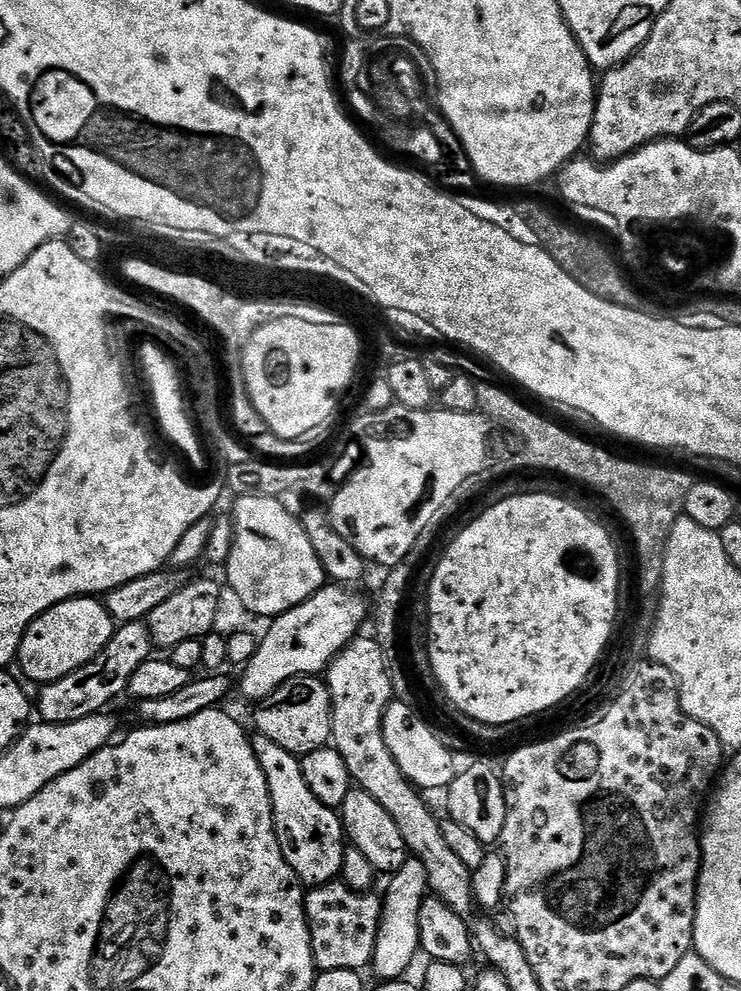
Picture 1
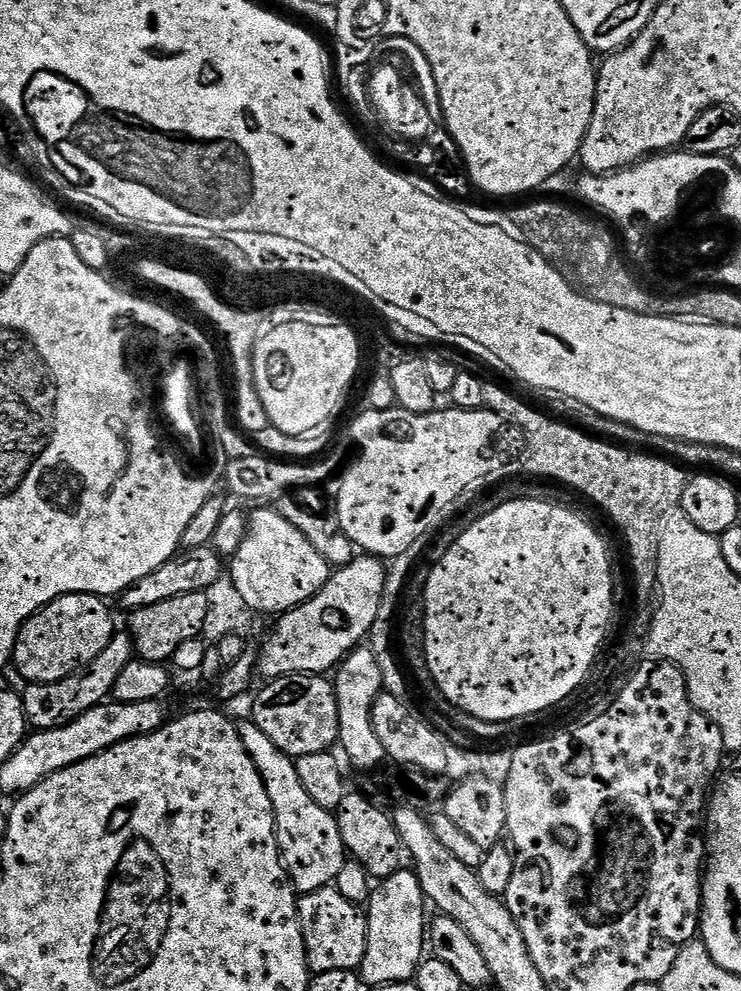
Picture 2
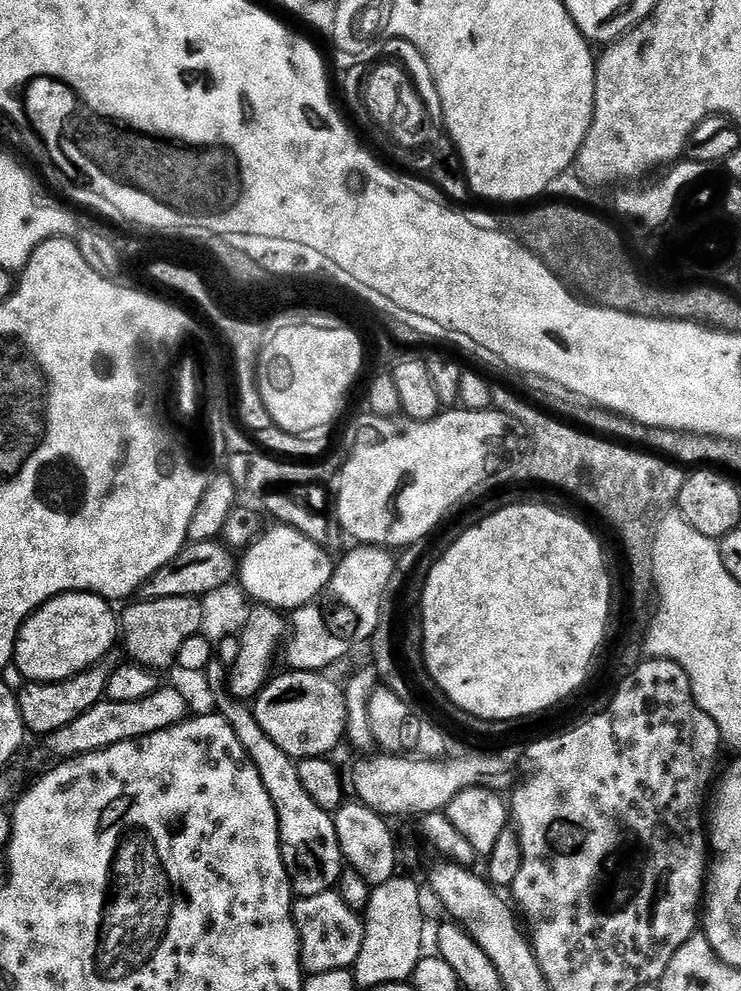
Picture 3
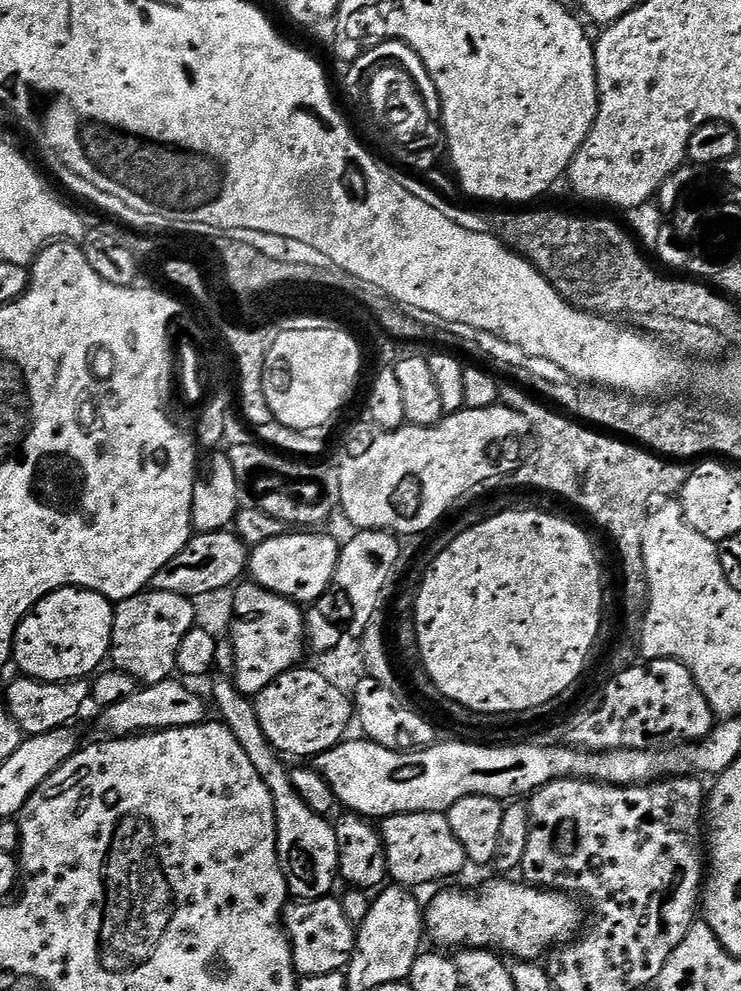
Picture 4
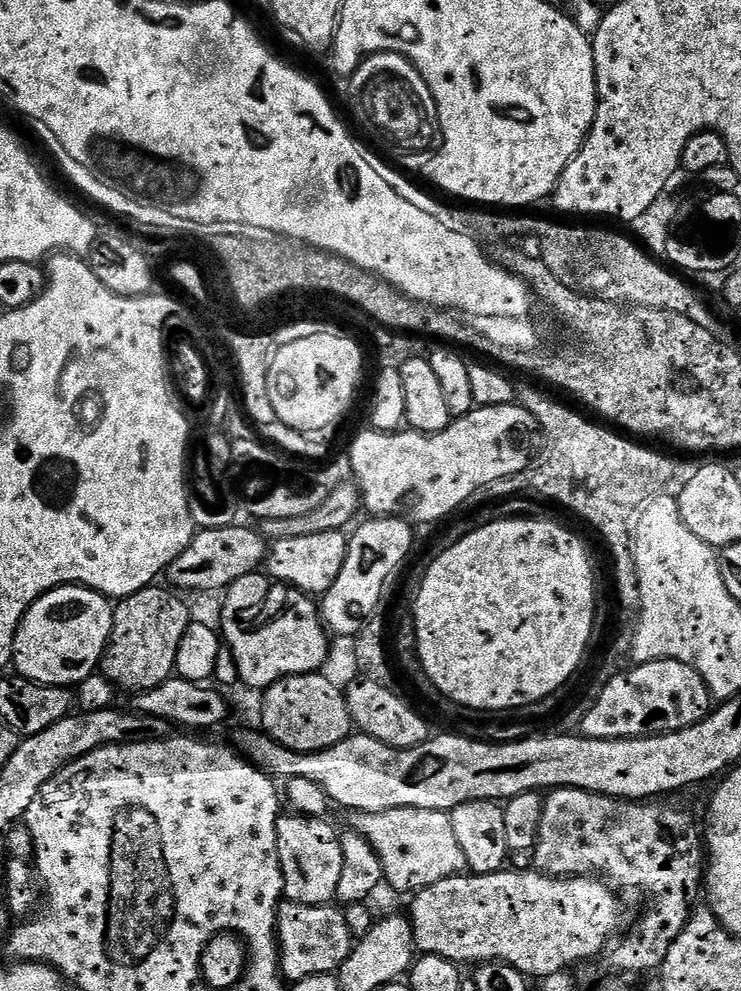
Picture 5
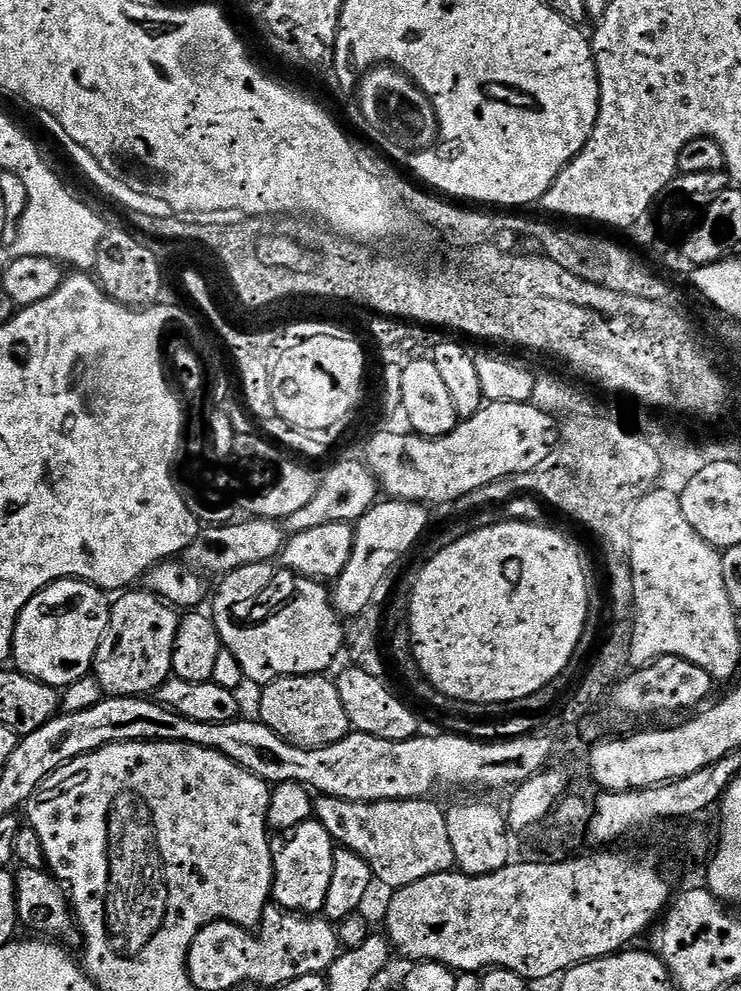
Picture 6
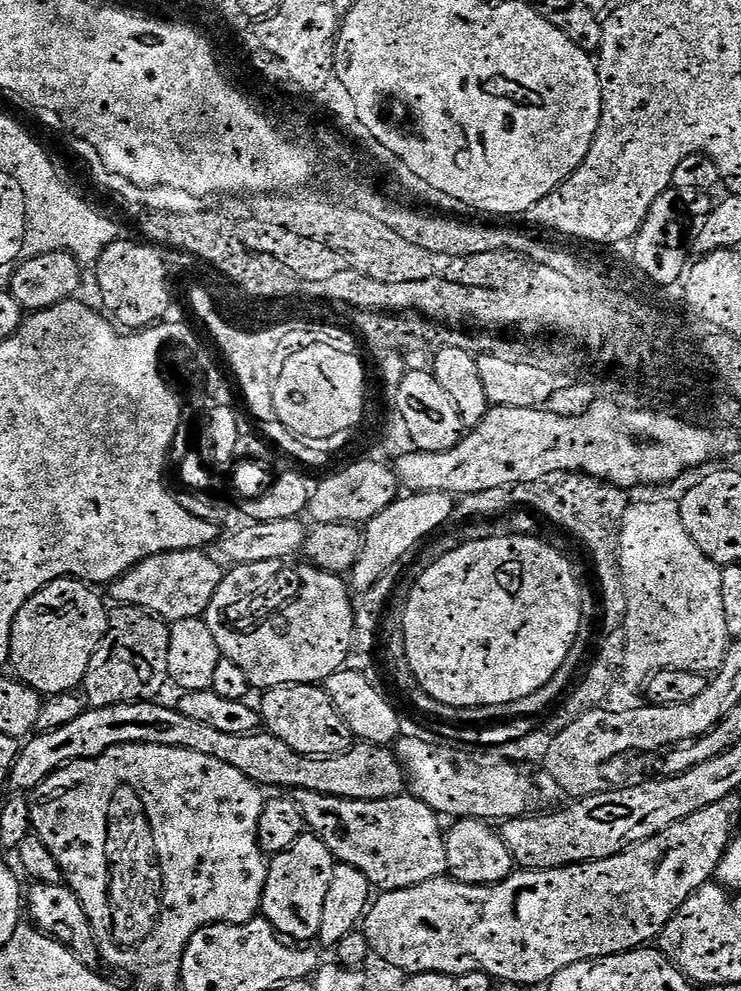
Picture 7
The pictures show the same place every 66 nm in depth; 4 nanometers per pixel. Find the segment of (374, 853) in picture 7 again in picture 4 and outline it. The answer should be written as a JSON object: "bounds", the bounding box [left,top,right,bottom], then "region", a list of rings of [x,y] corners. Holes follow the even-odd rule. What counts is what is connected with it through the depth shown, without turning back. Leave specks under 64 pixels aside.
{"bounds":[379,812,469,890],"region":[[[407,812],[397,816],[383,817],[379,825],[384,837],[384,848],[388,851],[388,875],[397,885],[417,890],[423,884],[456,876],[463,870],[469,858],[462,850],[462,842],[454,838],[450,822],[443,812]]]}

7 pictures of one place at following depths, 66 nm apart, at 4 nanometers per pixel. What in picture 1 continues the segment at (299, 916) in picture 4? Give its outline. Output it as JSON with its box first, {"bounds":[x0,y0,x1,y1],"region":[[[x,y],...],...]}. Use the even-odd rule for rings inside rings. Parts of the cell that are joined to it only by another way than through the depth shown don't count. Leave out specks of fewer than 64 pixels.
{"bounds":[305,882,384,972],"region":[[[342,882],[315,885],[305,895],[314,962],[320,972],[364,970],[371,965],[384,901],[375,891],[355,892]]]}

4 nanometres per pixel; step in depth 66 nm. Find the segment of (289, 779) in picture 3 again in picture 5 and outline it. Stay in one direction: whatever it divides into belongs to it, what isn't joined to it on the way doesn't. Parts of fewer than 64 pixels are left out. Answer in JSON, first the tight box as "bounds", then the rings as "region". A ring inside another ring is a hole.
{"bounds":[276,814,342,904],"region":[[[295,814],[281,815],[276,821],[278,858],[287,899],[303,904],[332,904],[336,900],[338,878],[342,878],[342,846],[338,832],[328,822],[324,818]]]}

